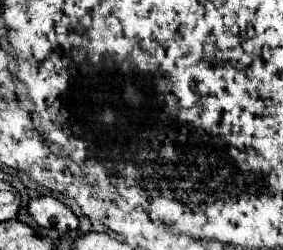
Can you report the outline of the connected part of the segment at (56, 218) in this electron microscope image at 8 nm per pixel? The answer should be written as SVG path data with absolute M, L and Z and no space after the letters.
M43 195L37 199L31 199L29 203L29 213L41 227L51 227L57 229L59 233L75 231L79 227L77 215L59 199L53 195Z

